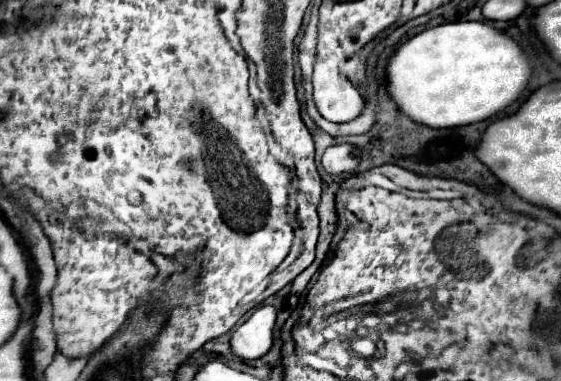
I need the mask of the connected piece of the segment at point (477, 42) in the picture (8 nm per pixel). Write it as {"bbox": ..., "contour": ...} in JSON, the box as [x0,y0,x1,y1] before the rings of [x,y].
{"bbox":[387,21,533,129],"contour":[[[457,21],[427,29],[403,43],[389,59],[387,67],[389,93],[395,103],[399,103],[401,111],[407,111],[407,115],[411,115],[415,121],[437,129],[479,123],[505,111],[521,97],[531,77],[533,65],[529,63],[525,49],[511,35],[485,21]]]}

